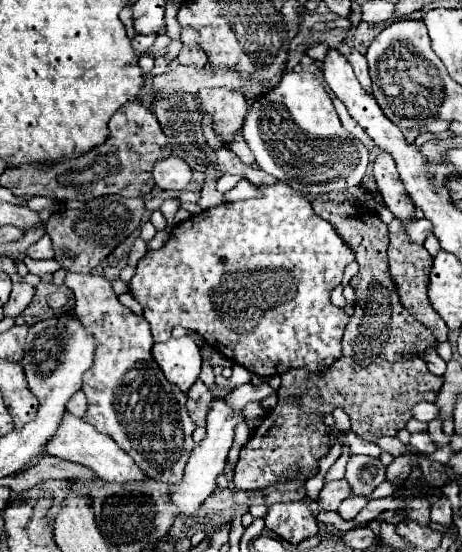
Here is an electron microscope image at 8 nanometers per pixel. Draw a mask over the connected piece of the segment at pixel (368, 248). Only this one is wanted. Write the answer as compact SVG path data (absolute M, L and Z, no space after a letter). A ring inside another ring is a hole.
M315 199L313 209L323 219L329 219L337 233L343 237L343 241L355 251L359 273L349 281L355 289L355 313L351 315L345 335L343 335L343 355L329 367L325 367L319 373L311 373L309 369L289 369L281 375L281 387L279 387L279 403L277 407L261 421L261 425L255 429L249 443L241 449L239 461L235 467L235 487L237 489L263 489L267 485L273 485L281 479L291 477L289 471L299 471L303 475L315 475L319 459L329 449L329 437L327 427L321 423L319 415L331 413L335 407L341 407L351 417L351 429L363 437L365 441L375 441L375 437L381 435L395 435L399 429L405 427L405 423L411 419L411 407L419 401L433 401L443 385L443 377L435 377L429 373L423 359L417 355L427 349L427 345L435 345L431 331L415 321L411 313L407 313L399 301L397 285L389 273L387 263L387 245L389 245L389 231L387 223L383 223L377 215L365 213L361 207L351 205L349 201L343 201L339 205L333 205L329 199Z

